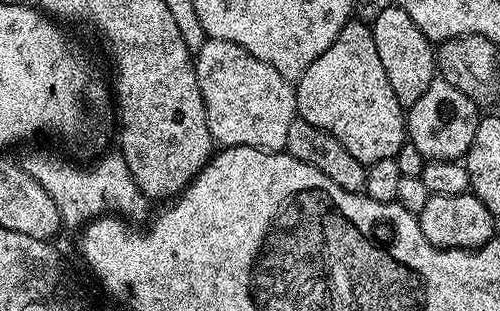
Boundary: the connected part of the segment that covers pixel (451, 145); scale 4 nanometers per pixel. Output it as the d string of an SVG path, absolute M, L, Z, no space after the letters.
M434 77L431 85L427 85L427 93L423 93L415 105L408 107L405 130L408 142L419 149L426 161L461 161L471 149L471 141L480 120L478 104L473 103L467 93L459 93L455 85Z

